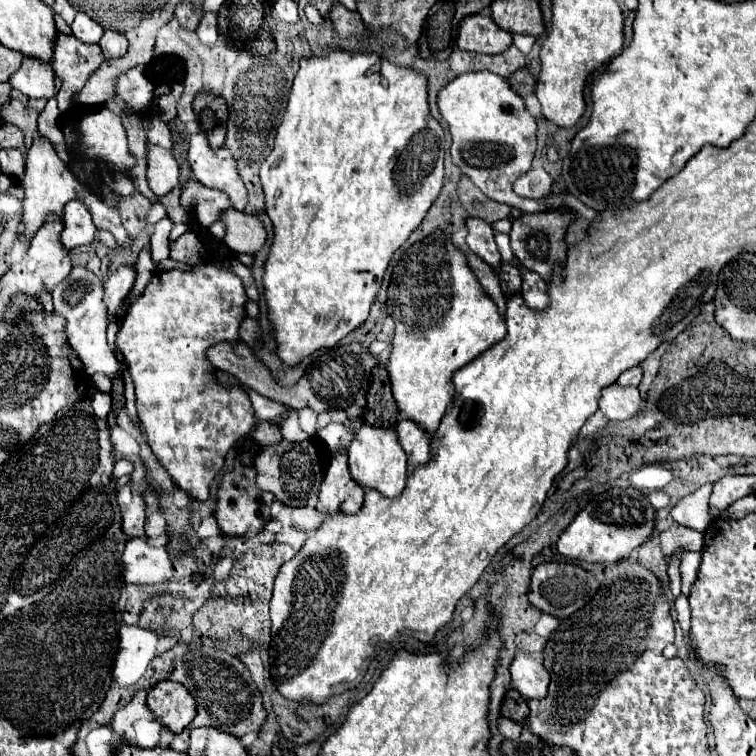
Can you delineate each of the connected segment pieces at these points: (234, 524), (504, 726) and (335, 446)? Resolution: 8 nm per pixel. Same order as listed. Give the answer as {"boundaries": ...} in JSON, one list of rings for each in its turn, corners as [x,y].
{"boundaries":[[[[236,465],[234,471],[224,473],[216,497],[216,521],[224,535],[228,537],[242,537],[246,533],[260,533],[264,529],[264,523],[268,521],[270,505],[274,503],[274,497],[270,493],[264,493],[256,487],[256,471],[252,465]]],[[[500,719],[498,721],[498,731],[508,739],[518,739],[520,731],[522,731],[522,725],[518,721],[512,721],[512,719]]],[[[330,423],[328,427],[318,431],[318,437],[328,445],[328,449],[332,453],[338,453],[338,451],[348,451],[348,447],[350,447],[350,443],[352,443],[352,439],[354,439],[358,431],[359,428],[352,432],[348,431],[340,423]]]]}

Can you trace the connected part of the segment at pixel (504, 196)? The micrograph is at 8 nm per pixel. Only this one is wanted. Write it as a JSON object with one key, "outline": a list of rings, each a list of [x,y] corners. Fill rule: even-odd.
{"outline":[[[486,71],[484,73],[462,73],[438,91],[438,109],[440,109],[440,115],[444,117],[444,121],[450,127],[450,135],[452,135],[450,155],[452,155],[454,165],[460,167],[460,171],[464,175],[468,175],[472,179],[472,183],[488,199],[498,201],[498,203],[508,203],[512,207],[518,207],[524,213],[536,213],[536,211],[543,211],[548,207],[560,206],[559,196],[522,199],[512,189],[514,181],[530,169],[530,161],[532,161],[534,151],[536,151],[536,121],[526,111],[522,99],[508,87],[508,81],[504,77],[494,75],[494,73],[486,73]]]}

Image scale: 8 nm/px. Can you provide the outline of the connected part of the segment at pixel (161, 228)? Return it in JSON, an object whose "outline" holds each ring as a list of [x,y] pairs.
{"outline":[[[165,216],[154,226],[154,232],[150,237],[152,261],[159,269],[162,261],[169,258],[168,237],[172,230],[173,223]]]}

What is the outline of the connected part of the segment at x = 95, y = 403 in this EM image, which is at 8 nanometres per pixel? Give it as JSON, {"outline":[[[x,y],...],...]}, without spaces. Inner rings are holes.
{"outline":[[[94,393],[94,395],[90,397],[90,407],[92,407],[92,411],[94,411],[96,417],[106,419],[106,415],[110,413],[110,407],[112,407],[112,399],[110,399],[110,395]]]}

